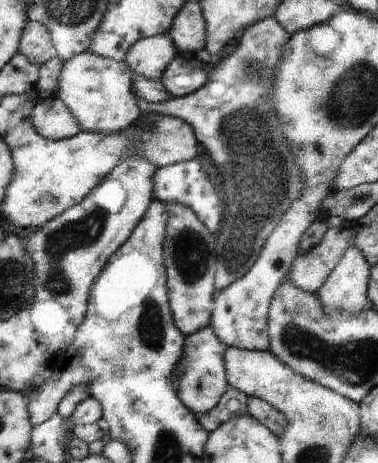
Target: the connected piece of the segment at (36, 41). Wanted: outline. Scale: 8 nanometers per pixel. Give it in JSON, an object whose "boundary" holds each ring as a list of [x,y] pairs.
{"boundary":[[[30,21],[26,26],[20,53],[27,55],[39,66],[60,57],[50,28],[37,21]]]}

